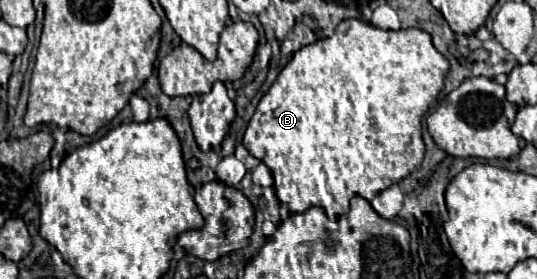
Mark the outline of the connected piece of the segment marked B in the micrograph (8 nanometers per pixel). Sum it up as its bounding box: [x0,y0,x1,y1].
[243,19,449,237]

